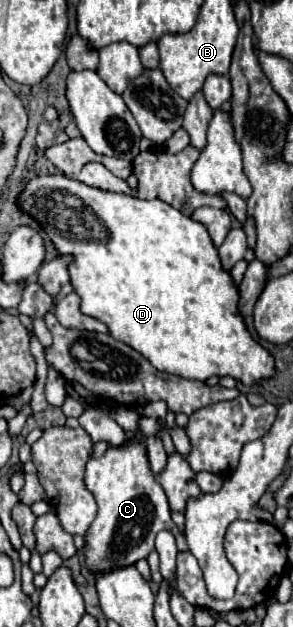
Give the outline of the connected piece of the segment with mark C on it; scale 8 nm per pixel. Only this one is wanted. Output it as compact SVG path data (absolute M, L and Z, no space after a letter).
M131 437L119 447L109 447L101 457L91 457L87 461L85 485L99 505L97 517L85 535L87 567L93 573L125 567L147 557L153 549L155 535L163 529L171 529L171 533L175 533L177 547L181 551L187 549L183 533L171 519L167 495L151 473L147 447L141 439Z

